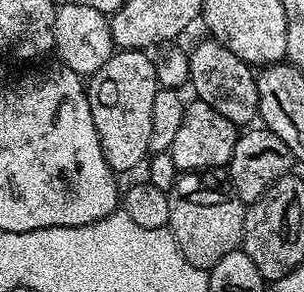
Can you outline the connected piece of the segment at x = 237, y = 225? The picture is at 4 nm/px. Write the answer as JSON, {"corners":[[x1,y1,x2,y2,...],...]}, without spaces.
{"corners":[[183,171,173,183,169,199,167,224,177,247,189,263,210,271,229,251,240,248,245,231,247,205,226,180,211,171]]}

